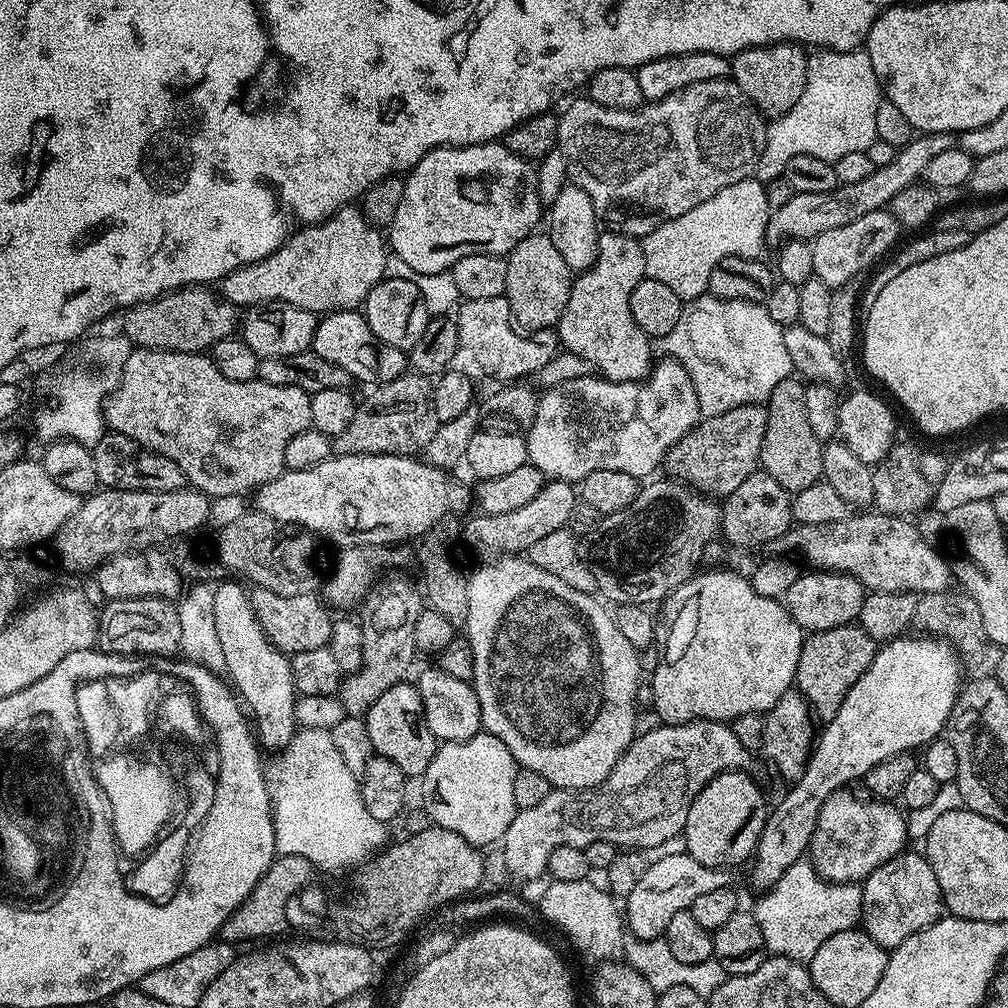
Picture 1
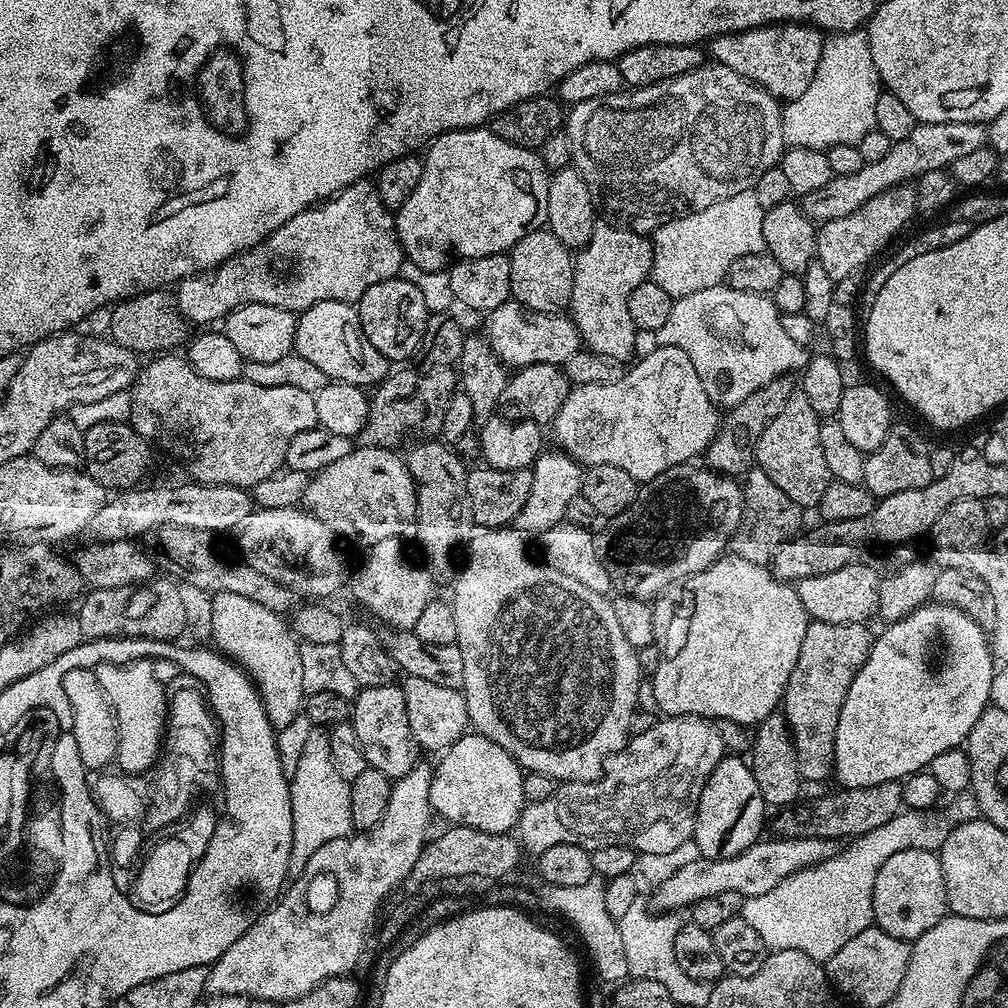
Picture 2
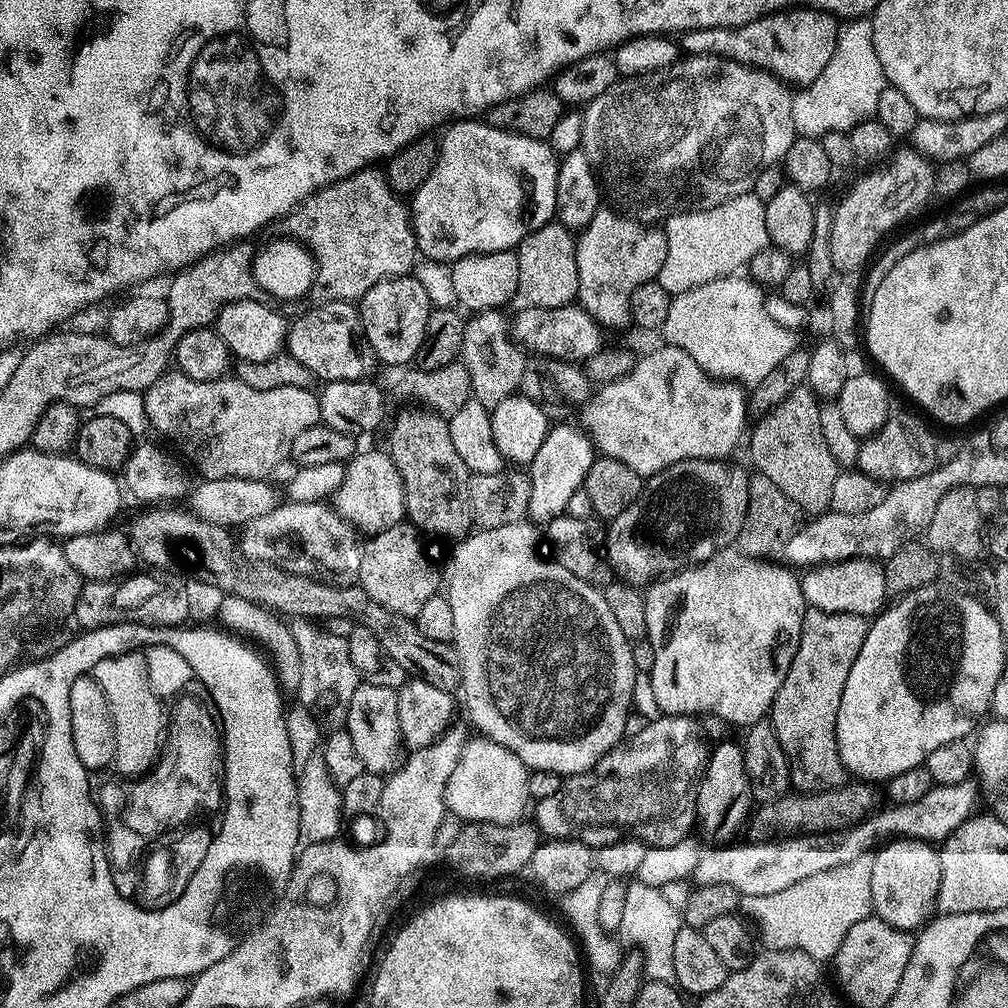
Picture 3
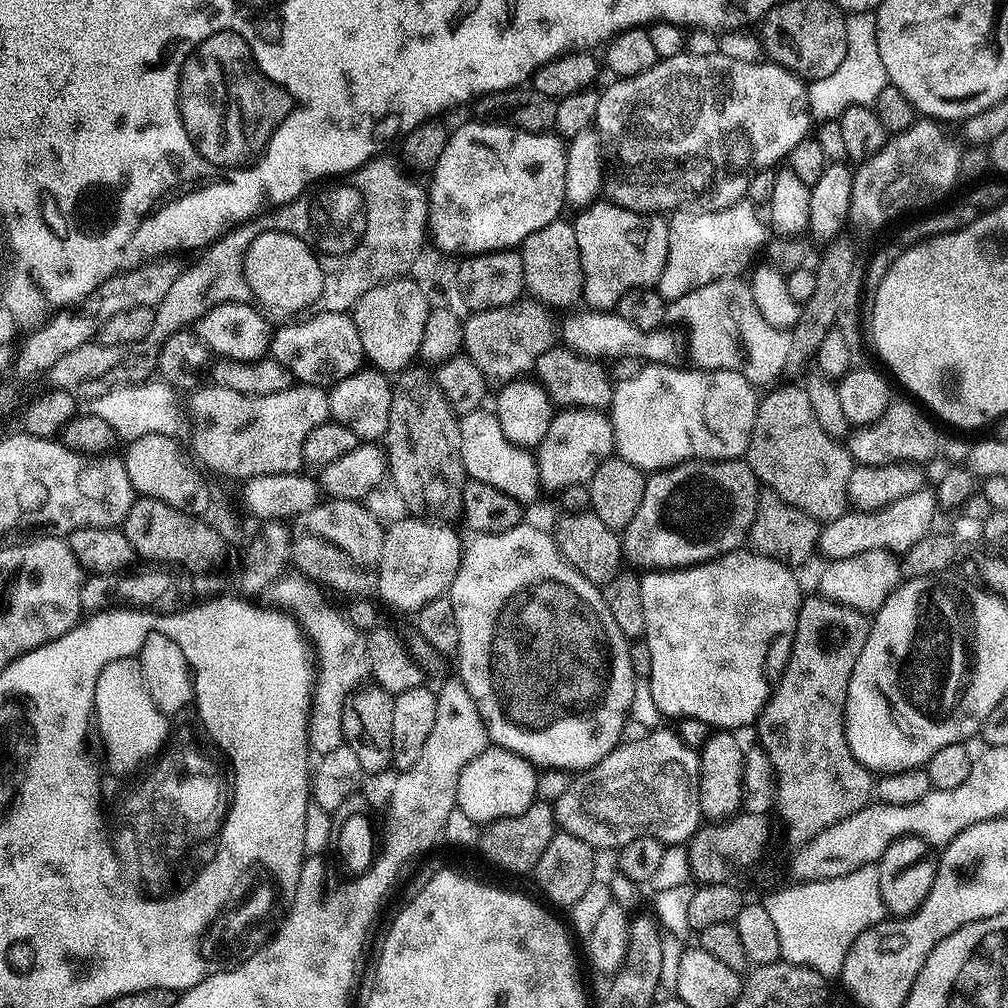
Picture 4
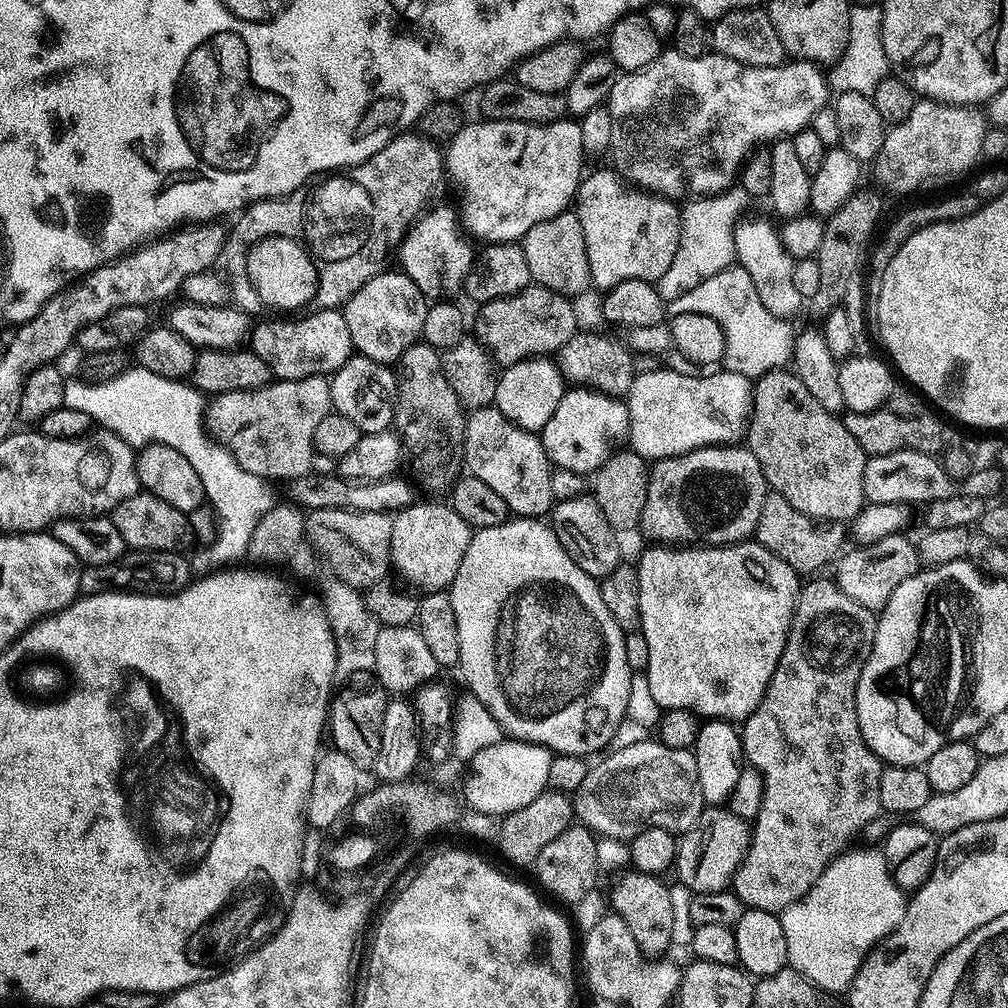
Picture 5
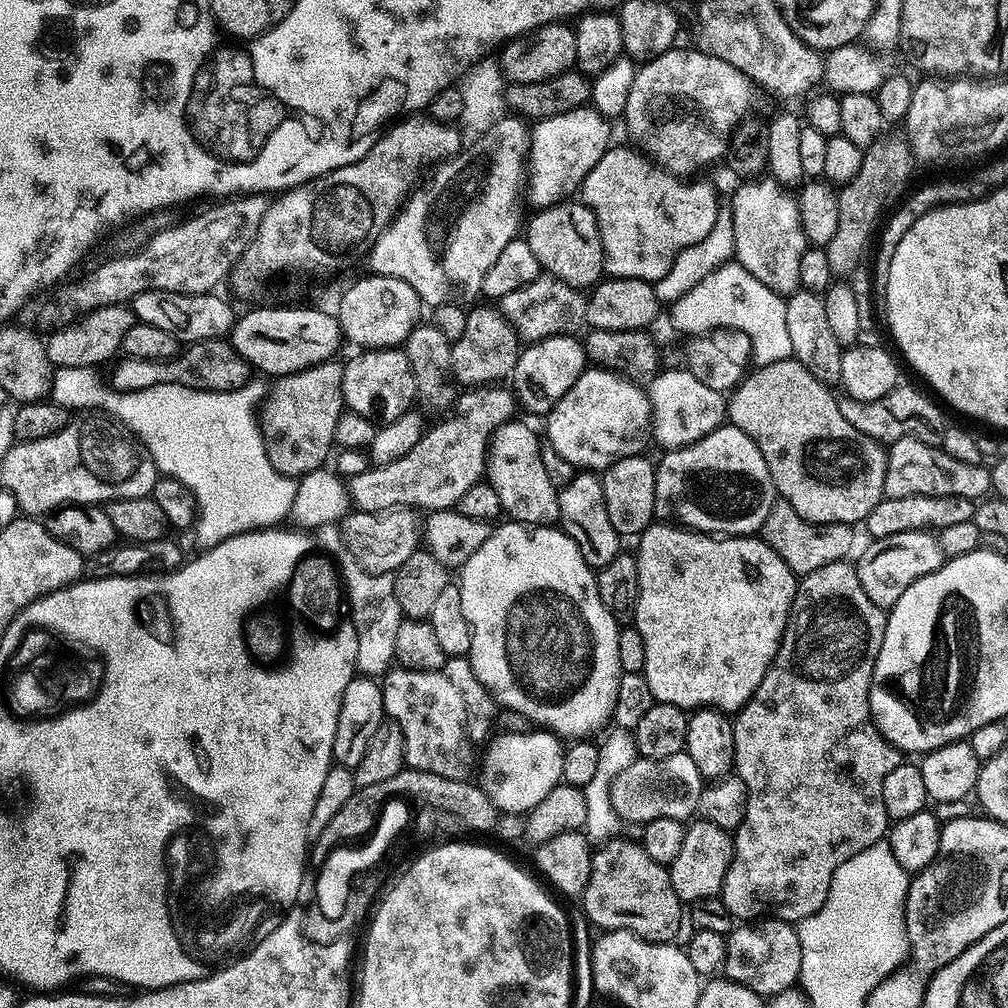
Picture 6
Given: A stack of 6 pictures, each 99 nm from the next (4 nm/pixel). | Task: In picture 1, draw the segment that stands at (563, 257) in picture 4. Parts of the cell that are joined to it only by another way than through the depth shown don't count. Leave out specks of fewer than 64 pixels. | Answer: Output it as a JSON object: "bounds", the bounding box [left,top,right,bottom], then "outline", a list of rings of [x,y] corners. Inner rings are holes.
{"bounds":[504,234,574,330],"outline":[[[533,234],[522,238],[522,242],[514,246],[514,250],[508,253],[506,259],[508,265],[504,297],[508,299],[508,308],[512,311],[513,321],[524,330],[555,329],[570,298],[574,279],[573,268],[566,266],[562,254],[558,254],[554,242],[550,242],[546,234]]]}

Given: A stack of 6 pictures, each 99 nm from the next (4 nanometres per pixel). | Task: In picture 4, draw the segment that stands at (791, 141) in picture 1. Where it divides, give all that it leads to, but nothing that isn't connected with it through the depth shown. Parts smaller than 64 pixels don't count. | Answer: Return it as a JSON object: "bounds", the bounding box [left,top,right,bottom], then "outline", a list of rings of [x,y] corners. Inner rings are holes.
{"bounds":[807,12,889,122],"outline":[[[850,12],[845,15],[846,56],[838,70],[826,78],[818,78],[807,85],[808,110],[816,122],[834,120],[855,104],[875,105],[883,88],[889,85],[886,66],[882,66],[882,54],[878,54],[876,14],[871,12]]]}

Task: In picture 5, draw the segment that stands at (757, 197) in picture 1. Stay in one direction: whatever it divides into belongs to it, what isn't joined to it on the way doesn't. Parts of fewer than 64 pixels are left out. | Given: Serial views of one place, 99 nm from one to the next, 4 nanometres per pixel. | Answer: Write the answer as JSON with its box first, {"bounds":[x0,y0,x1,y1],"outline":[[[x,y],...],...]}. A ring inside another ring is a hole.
{"bounds":[655,186,750,302],"outline":[[[733,186],[722,192],[717,192],[715,196],[689,199],[683,205],[680,219],[680,241],[678,242],[678,250],[674,254],[674,262],[670,262],[666,274],[662,274],[662,278],[655,281],[658,294],[665,302],[678,299],[682,294],[686,294],[686,290],[694,290],[694,286],[698,286],[698,282],[706,282],[706,278],[714,278],[714,274],[733,267],[736,251],[734,250],[732,231],[741,217],[740,211],[743,210],[747,202],[750,202],[748,191],[742,187]]]}

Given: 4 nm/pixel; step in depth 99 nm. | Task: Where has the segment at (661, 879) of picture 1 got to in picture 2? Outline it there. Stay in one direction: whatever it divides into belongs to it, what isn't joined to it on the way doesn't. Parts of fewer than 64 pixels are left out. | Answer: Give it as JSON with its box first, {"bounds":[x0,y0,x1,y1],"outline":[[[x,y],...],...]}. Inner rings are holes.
{"bounds":[652,836,838,910],"outline":[[[804,836],[801,840],[791,838],[761,839],[748,847],[742,854],[734,858],[721,860],[705,860],[695,858],[688,860],[681,868],[676,868],[656,888],[652,900],[660,910],[687,909],[702,898],[713,894],[722,894],[722,890],[734,890],[739,896],[745,898],[764,894],[772,890],[782,878],[794,874],[798,870],[808,868],[823,860],[829,860],[838,851],[837,841],[823,840],[817,836]]]}

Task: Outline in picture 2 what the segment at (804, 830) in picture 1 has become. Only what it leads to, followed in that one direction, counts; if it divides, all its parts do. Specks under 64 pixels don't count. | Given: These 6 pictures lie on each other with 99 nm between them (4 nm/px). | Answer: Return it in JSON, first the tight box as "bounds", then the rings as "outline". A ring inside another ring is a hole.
{"bounds":[834,602,994,788],"outline":[[[929,602],[911,612],[906,618],[893,620],[887,625],[884,633],[877,635],[872,641],[872,649],[854,682],[850,682],[850,690],[846,694],[846,702],[842,702],[842,714],[838,718],[838,730],[834,738],[834,780],[840,788],[861,788],[862,786],[874,786],[890,780],[903,781],[905,776],[912,776],[916,772],[923,772],[927,769],[931,760],[942,750],[961,747],[967,741],[974,722],[978,720],[981,713],[989,705],[992,694],[992,677],[994,675],[994,657],[992,645],[987,631],[982,629],[981,621],[975,620],[961,610],[949,604]]]}

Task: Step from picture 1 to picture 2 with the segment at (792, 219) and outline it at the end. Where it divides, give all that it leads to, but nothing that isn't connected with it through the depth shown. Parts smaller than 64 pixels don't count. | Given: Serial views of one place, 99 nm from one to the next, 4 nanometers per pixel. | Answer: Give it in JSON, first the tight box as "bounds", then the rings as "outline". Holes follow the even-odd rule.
{"bounds":[802,122,988,222],"outline":[[[917,122],[912,131],[901,141],[892,142],[892,149],[879,162],[864,164],[858,174],[833,176],[826,186],[814,190],[802,197],[804,213],[813,222],[823,222],[834,218],[844,218],[870,198],[886,190],[915,181],[930,170],[948,170],[958,158],[970,154],[973,150],[988,144],[988,129],[985,125],[974,122]]]}

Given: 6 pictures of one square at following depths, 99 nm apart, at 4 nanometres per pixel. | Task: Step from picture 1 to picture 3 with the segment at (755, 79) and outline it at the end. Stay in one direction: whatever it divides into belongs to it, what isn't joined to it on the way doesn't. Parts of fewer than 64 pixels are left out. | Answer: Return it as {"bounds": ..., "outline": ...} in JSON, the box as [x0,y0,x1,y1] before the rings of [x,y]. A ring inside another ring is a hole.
{"bounds":[678,6,839,86],"outline":[[[793,6],[737,28],[695,28],[681,32],[678,48],[689,56],[721,56],[739,64],[749,64],[751,68],[763,68],[789,85],[803,86],[814,82],[814,78],[822,74],[826,62],[834,58],[839,29],[837,17],[832,13],[820,8]]]}

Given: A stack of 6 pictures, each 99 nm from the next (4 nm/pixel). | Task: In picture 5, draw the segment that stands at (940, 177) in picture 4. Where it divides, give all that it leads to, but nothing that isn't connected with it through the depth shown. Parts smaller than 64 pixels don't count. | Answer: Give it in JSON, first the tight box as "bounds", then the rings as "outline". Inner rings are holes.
{"bounds":[874,99,990,192],"outline":[[[917,99],[905,120],[885,131],[882,150],[874,161],[876,176],[892,192],[916,192],[927,180],[975,169],[989,127],[990,121],[979,107]]]}

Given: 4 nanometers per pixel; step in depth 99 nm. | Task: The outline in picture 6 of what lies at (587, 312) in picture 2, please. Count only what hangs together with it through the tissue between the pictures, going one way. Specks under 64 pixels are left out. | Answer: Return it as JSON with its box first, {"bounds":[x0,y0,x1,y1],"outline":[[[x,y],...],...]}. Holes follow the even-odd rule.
{"bounds":[578,146,718,282],"outline":[[[632,146],[627,147],[609,147],[608,151],[602,154],[602,158],[598,158],[598,162],[592,167],[590,174],[586,174],[584,183],[580,185],[578,192],[582,197],[582,203],[592,211],[596,219],[596,226],[600,231],[600,242],[604,247],[605,273],[612,278],[634,278],[635,280],[655,282],[664,277],[666,270],[670,270],[670,266],[674,266],[674,258],[678,258],[678,254],[682,250],[686,250],[686,246],[694,246],[694,242],[700,242],[710,232],[713,225],[718,222],[718,216],[716,216],[716,192],[708,184],[688,184],[692,182],[685,182],[683,179],[673,176],[671,172],[665,172],[659,164],[649,160],[643,152]]]}

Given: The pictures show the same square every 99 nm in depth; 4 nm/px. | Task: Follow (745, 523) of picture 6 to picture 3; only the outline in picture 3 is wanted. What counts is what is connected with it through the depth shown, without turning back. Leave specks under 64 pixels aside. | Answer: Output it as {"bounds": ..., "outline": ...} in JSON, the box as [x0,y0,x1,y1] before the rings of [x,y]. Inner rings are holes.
{"bounds":[606,460,750,586],"outline":[[[683,460],[671,464],[643,481],[640,496],[606,528],[606,555],[617,581],[637,586],[655,584],[657,580],[706,563],[717,552],[731,549],[746,522],[750,502],[750,472],[723,460]]]}

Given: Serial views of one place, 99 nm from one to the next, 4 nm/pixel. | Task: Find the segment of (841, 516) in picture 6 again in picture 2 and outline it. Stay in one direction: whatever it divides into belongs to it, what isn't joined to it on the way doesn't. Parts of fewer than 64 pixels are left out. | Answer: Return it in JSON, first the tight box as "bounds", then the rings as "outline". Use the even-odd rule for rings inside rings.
{"bounds":[755,391,832,509],"outline":[[[793,391],[792,397],[782,406],[782,411],[762,430],[756,443],[755,467],[760,468],[774,481],[774,486],[790,498],[790,502],[800,505],[801,509],[815,509],[820,503],[826,486],[832,480],[822,455],[820,437],[821,417],[816,415],[814,406],[804,397],[803,391]]]}

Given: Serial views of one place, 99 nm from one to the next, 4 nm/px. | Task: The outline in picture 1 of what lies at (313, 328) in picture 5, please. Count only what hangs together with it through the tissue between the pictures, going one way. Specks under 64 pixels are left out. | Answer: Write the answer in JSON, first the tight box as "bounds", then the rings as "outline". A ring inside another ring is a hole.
{"bounds":[311,311,409,386],"outline":[[[359,311],[330,312],[321,315],[316,322],[311,351],[318,354],[318,358],[326,358],[326,362],[334,362],[334,366],[342,366],[346,374],[350,374],[353,381],[368,384],[367,386],[379,386],[390,382],[394,378],[405,375],[409,367],[405,349],[386,346],[370,330],[370,326],[364,321]]]}

